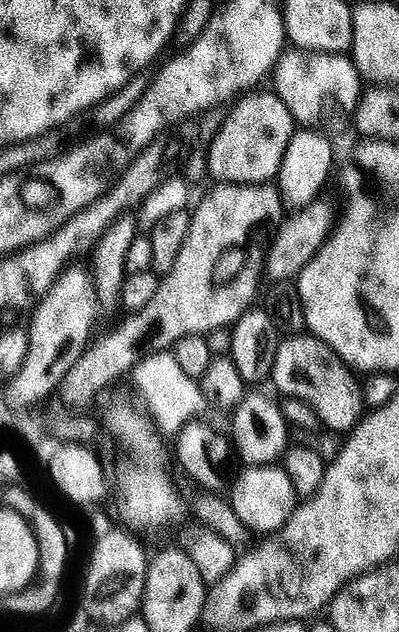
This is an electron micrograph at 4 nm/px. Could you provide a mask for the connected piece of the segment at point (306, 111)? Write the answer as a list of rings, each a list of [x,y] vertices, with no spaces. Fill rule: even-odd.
[[[288,51],[276,62],[275,77],[274,92],[277,97],[282,99],[282,103],[286,103],[290,115],[296,120],[297,126],[300,127],[319,127],[321,130],[328,131],[331,125],[340,125],[347,117],[349,120],[350,115],[355,114],[362,96],[360,70],[357,69],[355,61],[348,55]]]

